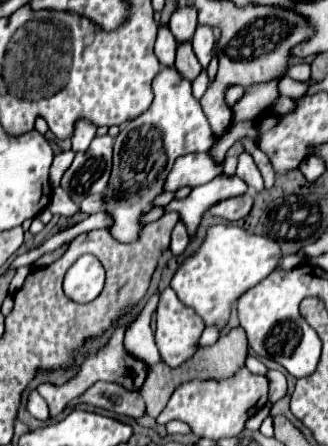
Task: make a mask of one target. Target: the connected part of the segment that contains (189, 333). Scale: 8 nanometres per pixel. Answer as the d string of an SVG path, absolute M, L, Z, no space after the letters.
M168 287L162 295L160 295L160 303L158 303L158 321L156 321L156 345L160 349L160 355L166 359L166 365L170 367L178 367L180 363L186 361L186 357L192 357L196 351L196 343L204 331L204 321L188 307L184 307L184 303L178 301L176 293Z

